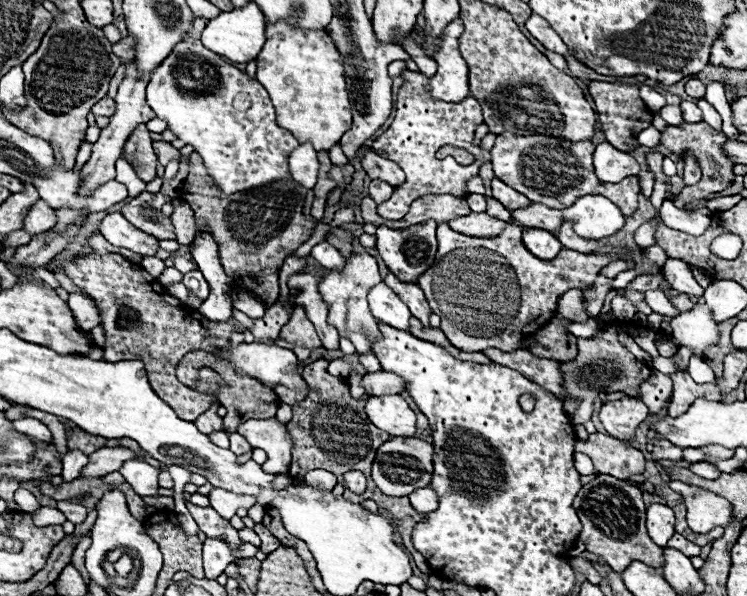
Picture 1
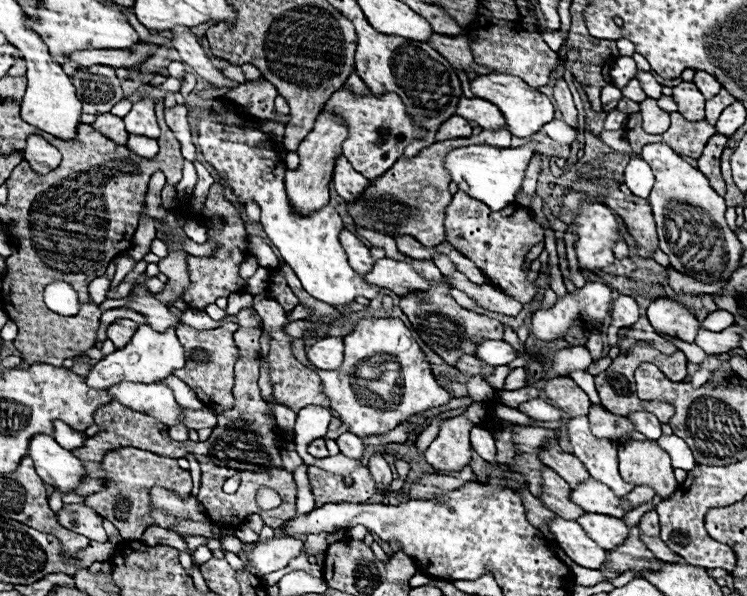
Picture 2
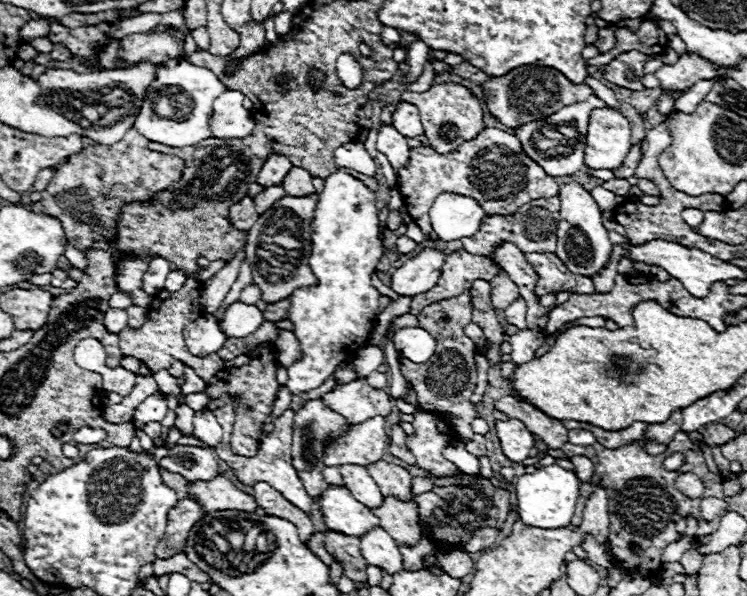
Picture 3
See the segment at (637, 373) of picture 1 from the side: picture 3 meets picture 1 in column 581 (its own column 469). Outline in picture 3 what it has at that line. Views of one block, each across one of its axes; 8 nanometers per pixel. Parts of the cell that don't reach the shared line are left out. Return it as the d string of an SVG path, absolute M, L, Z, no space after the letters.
M442 328L438 332L438 348L428 362L414 364L406 358L400 360L402 374L414 382L418 406L428 412L452 412L458 418L456 432L460 434L462 442L468 442L474 436L470 422L478 416L478 412L470 404L470 396L476 388L476 364L472 352L472 340L464 336L464 332L452 332L448 328Z

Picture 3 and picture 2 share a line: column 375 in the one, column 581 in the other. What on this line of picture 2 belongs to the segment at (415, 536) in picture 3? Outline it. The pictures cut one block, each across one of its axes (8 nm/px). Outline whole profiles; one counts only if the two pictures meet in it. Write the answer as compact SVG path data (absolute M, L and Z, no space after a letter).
M542 468L542 486L540 486L540 502L548 506L554 514L560 514L562 518L576 520L584 510L576 506L570 500L570 486L554 472L548 468Z

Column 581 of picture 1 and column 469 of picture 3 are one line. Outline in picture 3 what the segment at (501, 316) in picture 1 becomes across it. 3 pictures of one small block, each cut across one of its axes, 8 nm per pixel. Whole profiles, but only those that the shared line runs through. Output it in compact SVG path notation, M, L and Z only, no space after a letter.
M456 250L456 252L448 254L448 258L442 266L438 284L424 294L412 296L410 314L418 316L422 312L422 308L426 308L434 302L456 298L464 290L470 290L470 286L476 278L490 280L498 272L500 272L500 266L496 262L492 262L490 258L480 258L480 256L468 254L466 250Z

